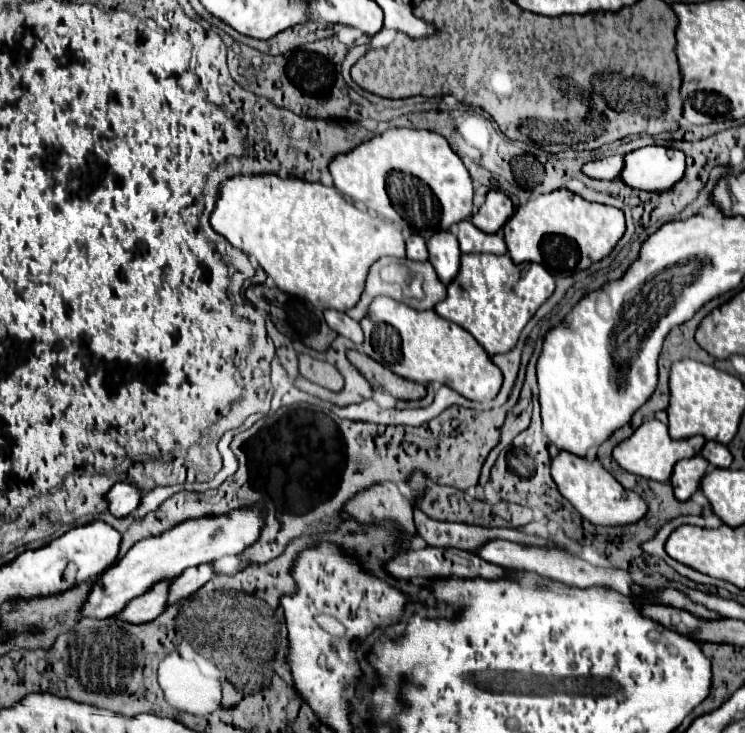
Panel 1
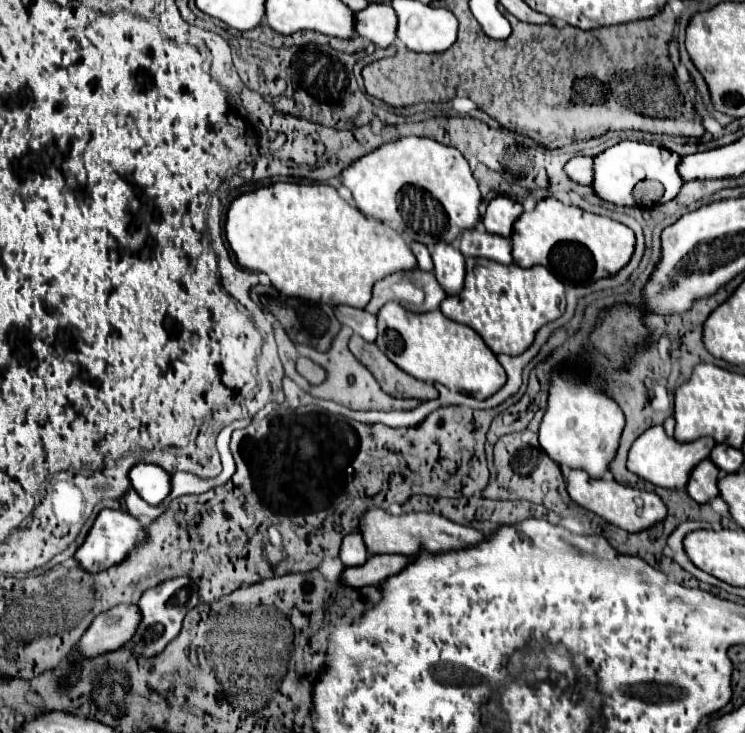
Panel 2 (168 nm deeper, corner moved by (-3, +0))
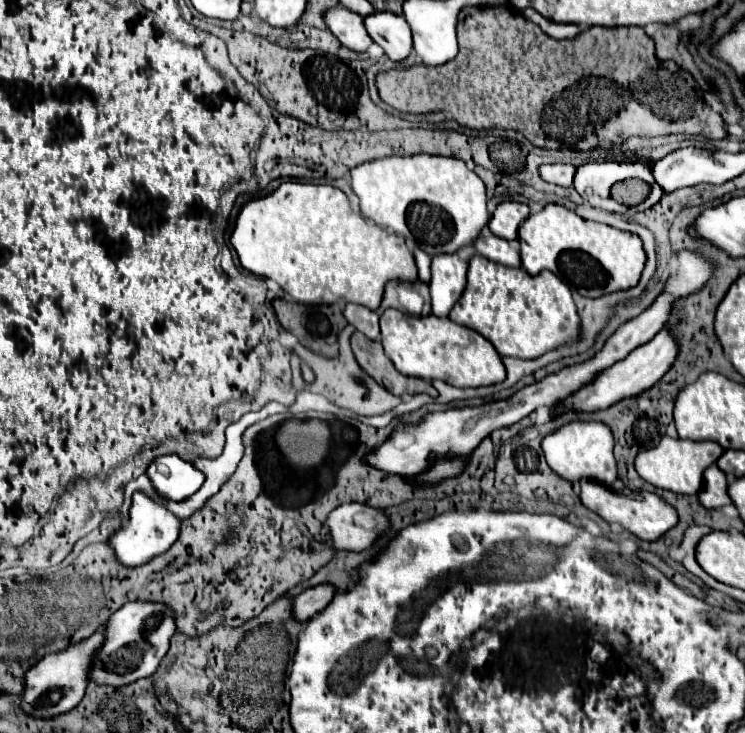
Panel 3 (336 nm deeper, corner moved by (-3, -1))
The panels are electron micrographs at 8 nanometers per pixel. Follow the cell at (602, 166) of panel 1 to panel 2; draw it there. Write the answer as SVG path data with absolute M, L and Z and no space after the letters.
M575 156L565 164L563 170L577 184L591 184L591 158Z

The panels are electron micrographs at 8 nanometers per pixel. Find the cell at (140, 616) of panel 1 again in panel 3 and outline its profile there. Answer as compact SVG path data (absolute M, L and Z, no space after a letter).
M101 625L91 637L81 639L79 643L71 643L59 653L45 655L35 667L31 667L25 675L25 691L23 691L23 709L33 717L55 717L59 713L71 711L83 699L87 687L87 673L91 673L91 657L95 657L95 649L103 645L103 629Z

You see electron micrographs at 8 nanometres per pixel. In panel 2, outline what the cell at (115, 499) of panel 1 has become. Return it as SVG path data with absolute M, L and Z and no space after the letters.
M137 464L129 478L137 494L153 506L161 504L171 492L171 474L157 464Z

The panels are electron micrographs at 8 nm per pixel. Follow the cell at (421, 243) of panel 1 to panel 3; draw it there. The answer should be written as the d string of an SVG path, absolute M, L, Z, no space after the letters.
M415 249L413 255L415 255L417 267L419 267L419 279L429 283L429 279L431 279L431 257L427 253L423 253L423 249Z

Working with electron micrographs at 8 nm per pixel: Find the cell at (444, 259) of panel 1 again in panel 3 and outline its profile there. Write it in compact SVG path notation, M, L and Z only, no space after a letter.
M443 253L433 257L431 263L431 303L433 315L447 317L451 307L459 301L465 281L467 281L467 263L463 263L457 253Z

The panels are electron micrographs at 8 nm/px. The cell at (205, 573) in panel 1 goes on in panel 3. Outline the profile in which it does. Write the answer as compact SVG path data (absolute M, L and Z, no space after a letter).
M131 601L115 611L105 625L105 645L93 661L91 679L101 685L121 687L157 671L175 635L175 613L167 605L159 605L159 601Z

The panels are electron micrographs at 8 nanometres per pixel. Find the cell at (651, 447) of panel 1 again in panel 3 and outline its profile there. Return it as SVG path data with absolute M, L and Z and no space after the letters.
M663 437L659 441L659 445L651 447L651 449L643 449L639 451L639 455L635 457L635 469L637 473L651 485L673 491L673 493L681 493L681 495L693 495L699 493L701 483L703 483L703 471L713 465L723 453L723 447L719 447L715 441L683 441L683 439L671 439L671 437Z

